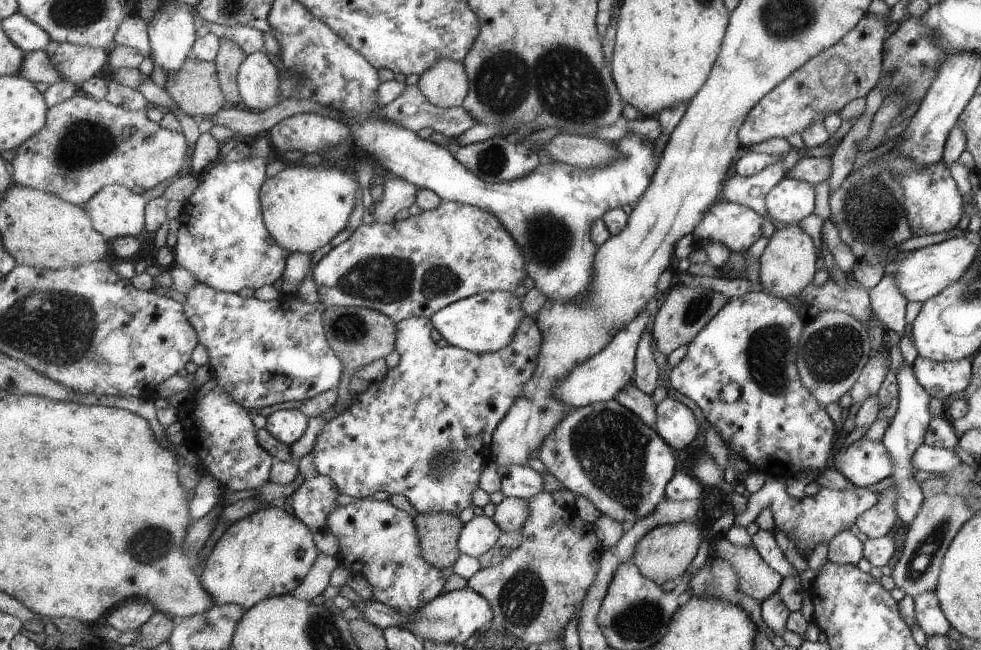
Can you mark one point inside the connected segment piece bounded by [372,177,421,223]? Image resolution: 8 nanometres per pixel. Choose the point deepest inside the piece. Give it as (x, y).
(399, 193)

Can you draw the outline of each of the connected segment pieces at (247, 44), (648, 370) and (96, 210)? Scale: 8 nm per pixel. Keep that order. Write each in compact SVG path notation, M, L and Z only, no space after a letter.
M194 9L194 14L196 14L196 21L200 25L205 25L209 27L209 32L217 34L222 38L231 39L234 43L237 43L248 56L257 51L263 51L265 46L265 34L262 30L237 25L236 27L230 27L224 24L217 24L215 22L207 22L196 12Z
M646 326L638 338L634 354L634 371L630 383L649 396L652 396L657 386L657 366L651 347L653 347L653 340Z
M163 182L139 195L134 194L129 190L130 188L123 185L107 185L93 196L84 207L92 216L97 232L104 234L109 242L122 236L146 237L148 236L146 228L146 207L148 202L151 199L161 197L167 187L167 184Z

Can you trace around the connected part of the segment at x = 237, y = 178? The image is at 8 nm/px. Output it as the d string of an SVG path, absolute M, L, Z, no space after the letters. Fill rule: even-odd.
M258 138L251 146L251 154L243 160L216 163L208 173L199 176L199 186L195 194L183 203L183 211L179 217L175 264L190 270L199 283L228 293L236 293L243 288L257 290L265 284L275 284L286 271L291 254L267 228L260 199L260 190L267 180L267 166L271 162L273 148L265 138Z

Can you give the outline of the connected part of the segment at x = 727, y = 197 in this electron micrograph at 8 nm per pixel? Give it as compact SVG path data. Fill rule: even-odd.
M779 159L772 162L748 177L740 177L733 172L720 188L722 200L746 206L768 218L764 200L768 192L785 176L782 161Z

